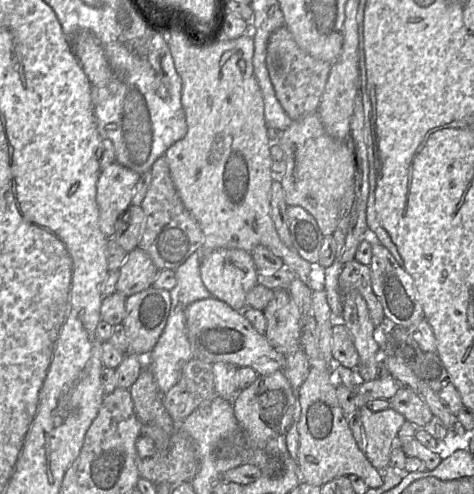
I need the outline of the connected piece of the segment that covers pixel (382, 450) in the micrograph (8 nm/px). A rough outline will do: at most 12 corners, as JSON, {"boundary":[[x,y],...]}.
{"boundary":[[391,407],[359,410],[365,455],[382,472],[406,418]]}

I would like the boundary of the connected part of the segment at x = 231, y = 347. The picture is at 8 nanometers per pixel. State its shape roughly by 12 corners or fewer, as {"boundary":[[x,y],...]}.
{"boundary":[[214,297],[185,310],[194,356],[282,371],[285,356]]}

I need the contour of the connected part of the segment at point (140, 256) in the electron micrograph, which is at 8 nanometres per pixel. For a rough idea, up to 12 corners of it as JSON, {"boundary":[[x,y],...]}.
{"boundary":[[140,247],[119,269],[116,290],[126,297],[153,286],[159,269]]}

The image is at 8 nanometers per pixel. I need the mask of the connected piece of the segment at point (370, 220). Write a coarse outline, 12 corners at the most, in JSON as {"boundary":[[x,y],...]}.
{"boundary":[[372,133],[364,134],[369,168],[366,208],[368,235],[379,241],[404,265],[395,244],[375,211],[376,169]]}

